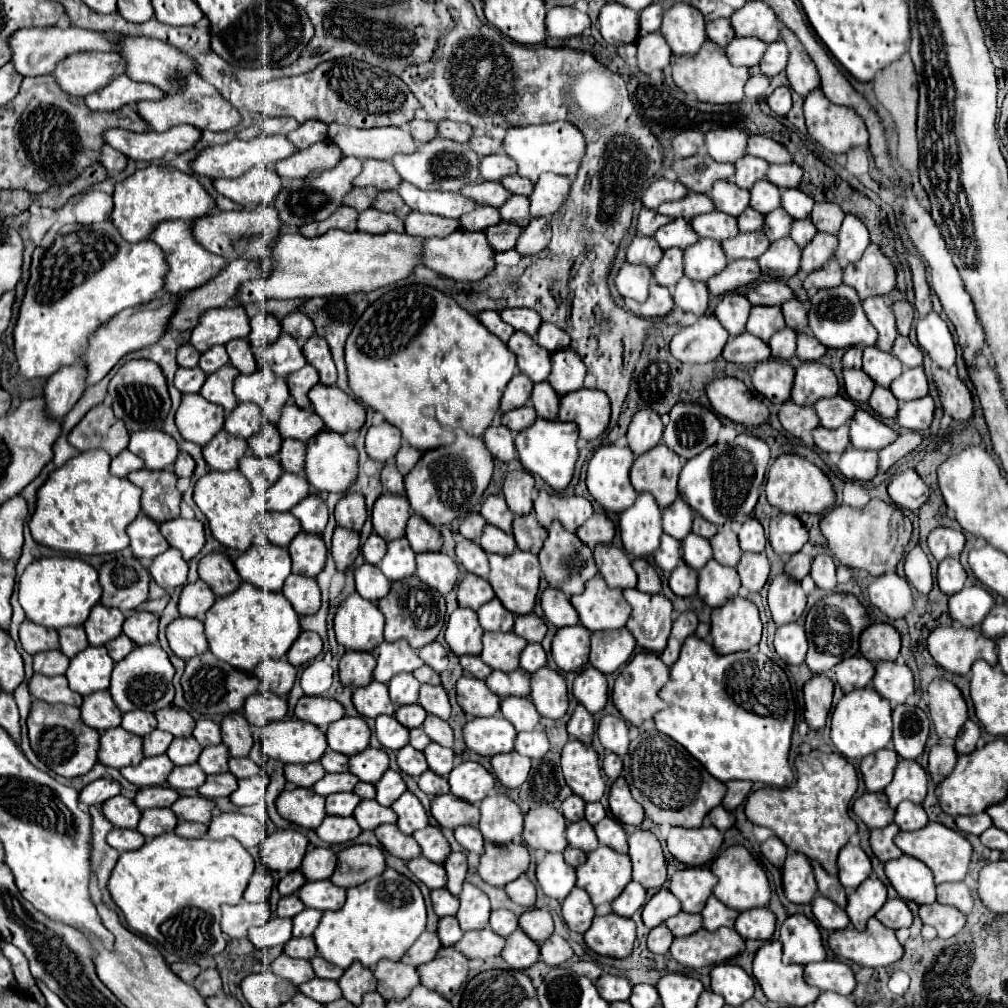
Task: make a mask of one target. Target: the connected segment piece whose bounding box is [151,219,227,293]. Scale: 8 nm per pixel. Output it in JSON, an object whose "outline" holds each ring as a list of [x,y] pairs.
{"outline":[[[181,219],[159,223],[157,229],[151,233],[151,241],[155,241],[167,255],[169,273],[165,279],[165,291],[169,291],[169,293],[187,293],[191,289],[197,289],[199,285],[207,283],[227,265],[227,261],[223,257],[203,249],[191,233],[191,223],[181,221]]]}

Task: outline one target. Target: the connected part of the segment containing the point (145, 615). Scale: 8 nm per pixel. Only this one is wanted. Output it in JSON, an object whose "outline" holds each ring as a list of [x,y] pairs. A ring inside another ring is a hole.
{"outline":[[[135,611],[123,623],[123,633],[137,645],[157,643],[157,625],[159,617],[149,611]]]}

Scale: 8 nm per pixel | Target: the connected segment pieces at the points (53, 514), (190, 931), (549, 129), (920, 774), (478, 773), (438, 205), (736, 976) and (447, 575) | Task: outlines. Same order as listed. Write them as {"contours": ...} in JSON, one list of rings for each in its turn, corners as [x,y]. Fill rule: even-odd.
{"contours":[[[[103,449],[83,451],[49,475],[49,479],[37,493],[37,507],[29,521],[31,535],[39,545],[77,555],[117,553],[129,545],[127,525],[141,513],[141,489],[129,479],[117,479],[115,475],[111,475],[109,463],[111,457]]],[[[163,833],[163,835],[159,835],[159,837],[151,839],[151,841],[147,841],[147,843],[145,843],[141,849],[137,849],[137,851],[125,851],[125,853],[121,853],[121,857],[119,857],[119,861],[117,861],[117,865],[115,865],[113,873],[111,873],[111,877],[109,877],[107,889],[109,889],[109,893],[111,893],[113,903],[121,909],[121,913],[125,915],[127,925],[129,925],[133,931],[155,939],[159,945],[163,945],[165,951],[175,953],[175,955],[181,957],[183,961],[197,963],[199,959],[203,959],[203,957],[213,957],[213,955],[217,955],[217,953],[221,953],[221,951],[225,949],[225,937],[223,937],[221,927],[219,927],[219,921],[221,921],[221,905],[223,905],[223,903],[237,905],[237,903],[243,899],[243,891],[245,891],[245,887],[247,887],[247,883],[249,883],[253,871],[255,871],[255,861],[253,861],[253,857],[249,855],[248,850],[245,849],[243,845],[239,845],[239,841],[237,841],[235,837],[227,837],[227,839],[209,839],[207,833],[205,833],[205,837],[200,837],[198,839],[183,839],[183,837],[175,835],[175,833]]],[[[549,123],[549,125],[527,125],[527,127],[511,127],[503,147],[509,157],[517,161],[519,175],[531,179],[533,183],[539,181],[539,175],[545,171],[575,177],[585,157],[585,137],[573,123]]],[[[901,759],[893,771],[893,781],[885,789],[889,805],[895,809],[901,801],[921,803],[927,795],[927,773],[911,759]]],[[[465,761],[449,773],[451,793],[469,803],[479,803],[495,785],[495,777],[479,763]]],[[[405,181],[399,185],[397,191],[403,197],[403,201],[407,201],[407,205],[419,213],[433,213],[433,215],[441,215],[441,217],[459,219],[477,207],[477,203],[473,199],[467,199],[461,193],[423,191]]],[[[723,963],[711,969],[711,991],[723,995],[727,1005],[737,1007],[753,997],[755,983],[741,967]]],[[[421,553],[417,555],[417,571],[415,575],[431,585],[431,589],[439,593],[449,593],[459,577],[457,563],[445,553]]]]}

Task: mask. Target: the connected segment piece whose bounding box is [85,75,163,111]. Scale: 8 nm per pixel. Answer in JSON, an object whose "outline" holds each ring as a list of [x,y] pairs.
{"outline":[[[127,75],[113,79],[105,89],[95,91],[85,97],[85,103],[93,111],[117,111],[125,105],[139,103],[145,99],[157,101],[163,97],[163,91],[149,83],[131,81]]]}

